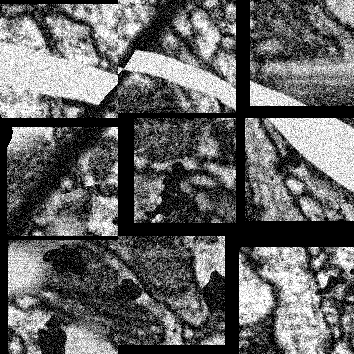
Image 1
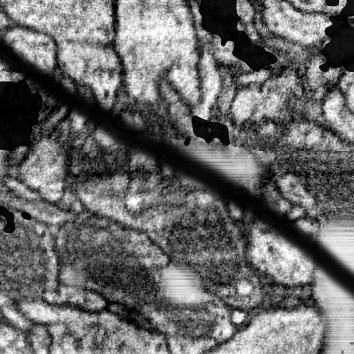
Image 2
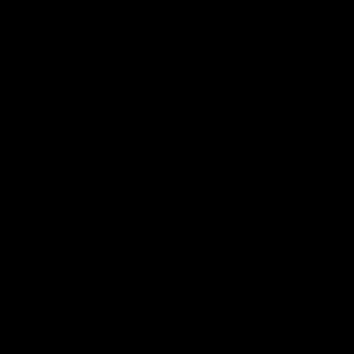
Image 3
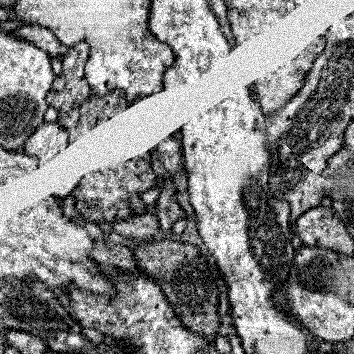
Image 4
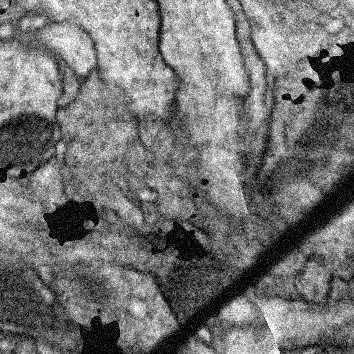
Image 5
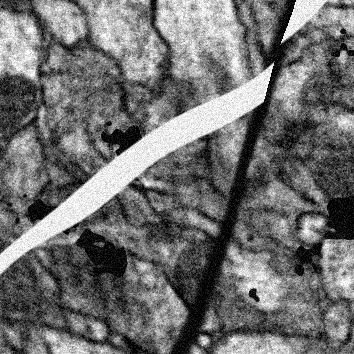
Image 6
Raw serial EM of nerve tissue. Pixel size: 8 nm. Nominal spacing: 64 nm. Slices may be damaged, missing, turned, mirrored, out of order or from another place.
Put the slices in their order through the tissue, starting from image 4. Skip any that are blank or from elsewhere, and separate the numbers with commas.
4, 5, 6, 2, 1

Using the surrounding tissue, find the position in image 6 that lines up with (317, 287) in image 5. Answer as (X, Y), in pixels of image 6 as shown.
(339, 326)

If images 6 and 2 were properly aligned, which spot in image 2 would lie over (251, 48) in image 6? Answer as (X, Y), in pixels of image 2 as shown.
(209, 67)

